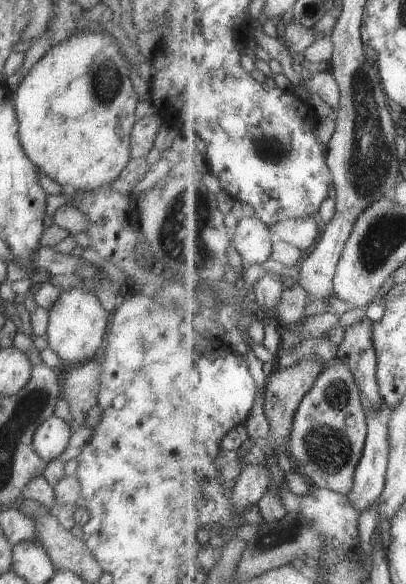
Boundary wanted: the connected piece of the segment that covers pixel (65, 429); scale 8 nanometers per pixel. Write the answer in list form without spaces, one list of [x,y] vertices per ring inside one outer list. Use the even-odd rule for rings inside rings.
[[[53,414],[35,429],[32,437],[33,451],[46,462],[56,459],[67,447],[71,432],[68,423]]]

